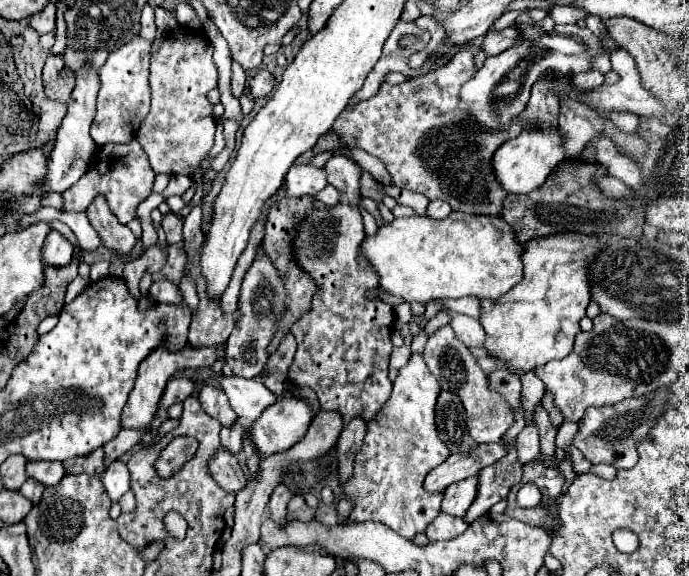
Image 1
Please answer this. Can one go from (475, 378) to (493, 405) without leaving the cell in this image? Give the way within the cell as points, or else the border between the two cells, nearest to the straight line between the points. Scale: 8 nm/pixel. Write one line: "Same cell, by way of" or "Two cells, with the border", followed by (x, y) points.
Same cell, by way of (481, 391)

